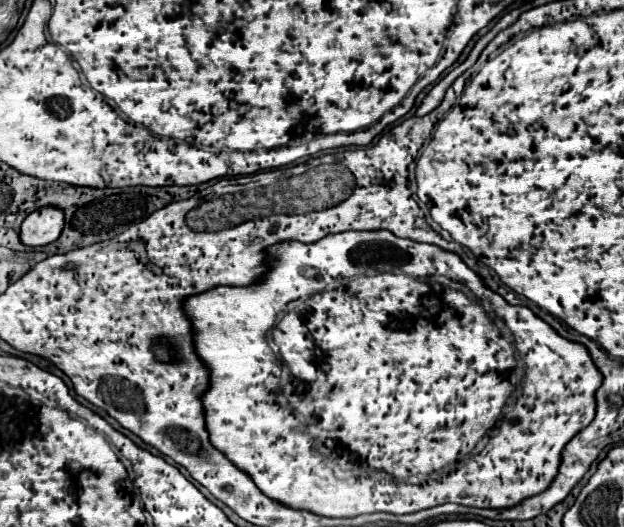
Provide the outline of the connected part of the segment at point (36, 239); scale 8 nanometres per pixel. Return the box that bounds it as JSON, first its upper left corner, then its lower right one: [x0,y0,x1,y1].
[20,207,64,245]

